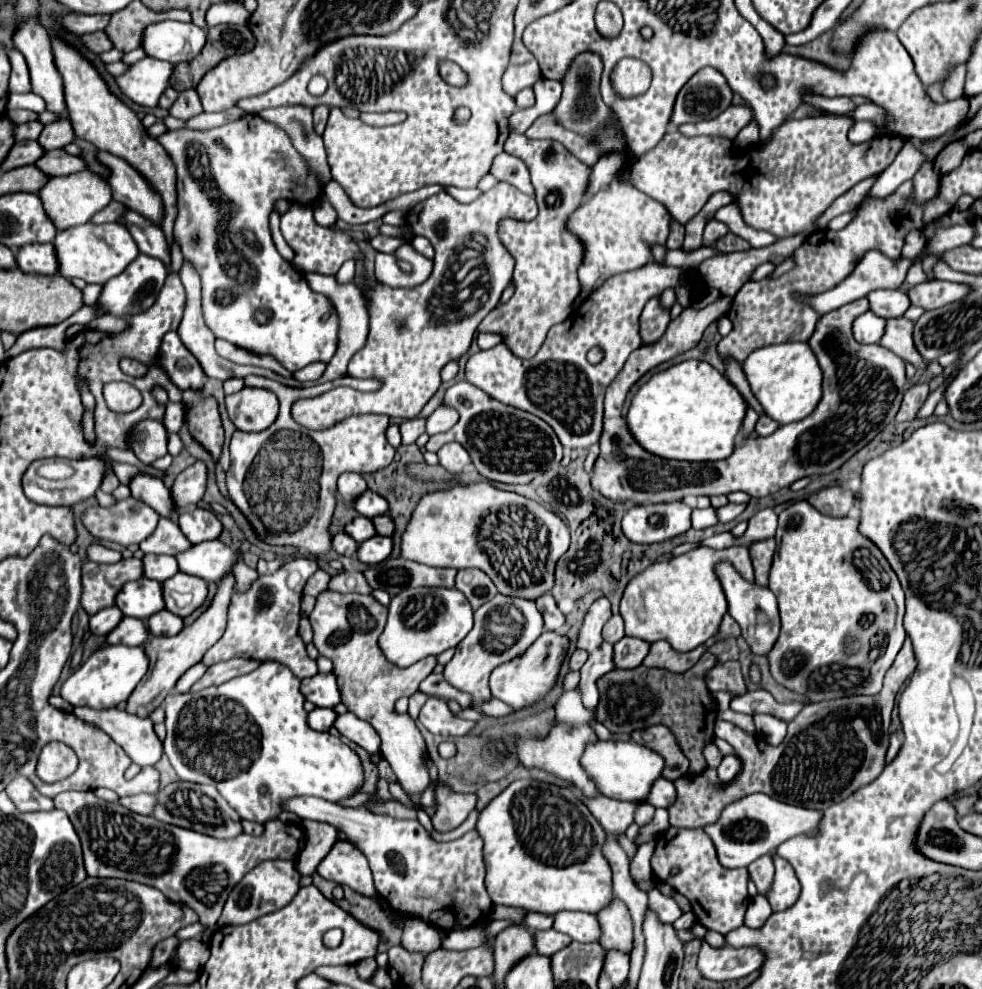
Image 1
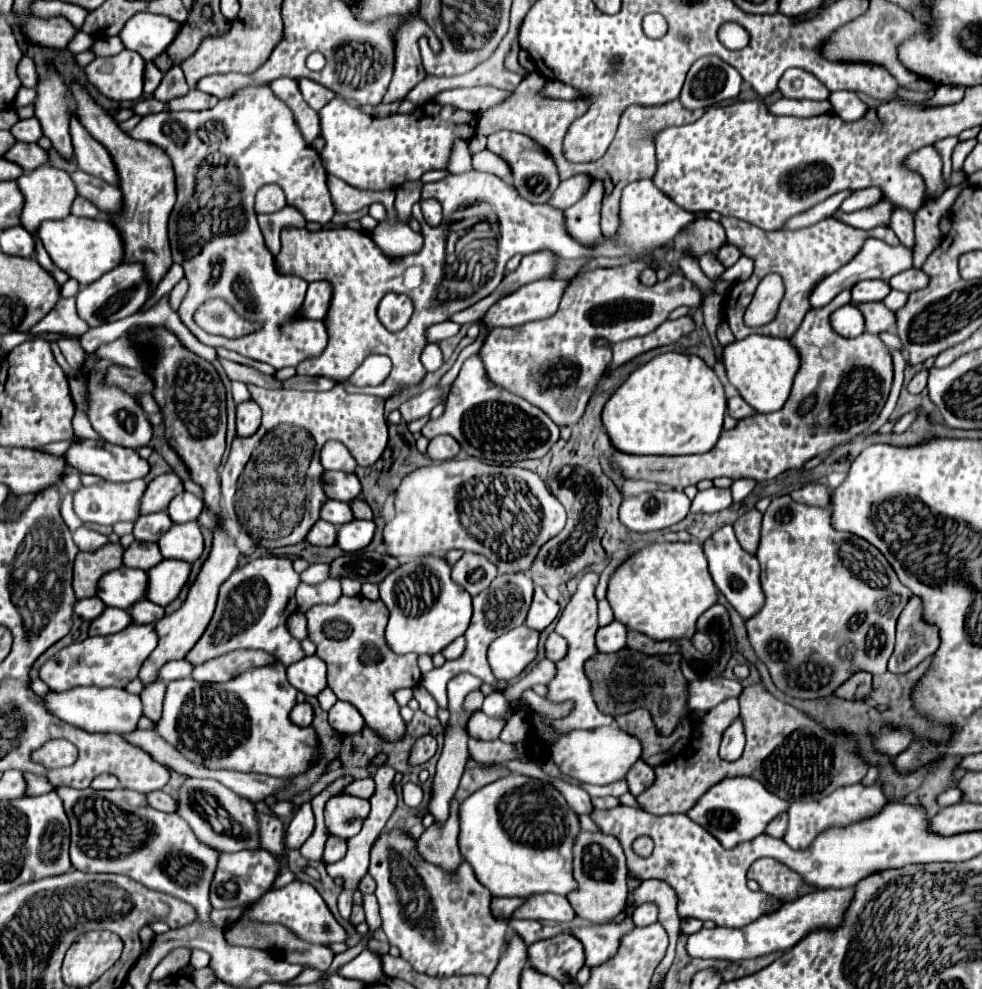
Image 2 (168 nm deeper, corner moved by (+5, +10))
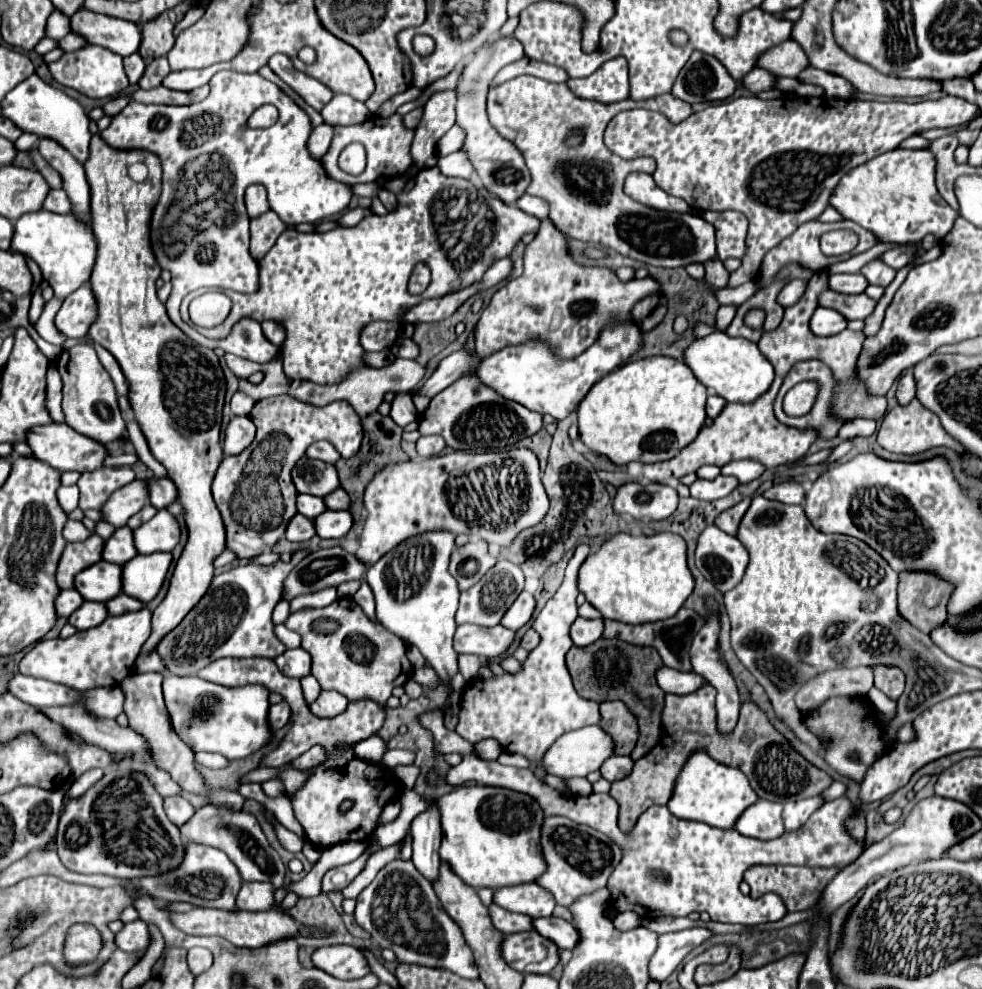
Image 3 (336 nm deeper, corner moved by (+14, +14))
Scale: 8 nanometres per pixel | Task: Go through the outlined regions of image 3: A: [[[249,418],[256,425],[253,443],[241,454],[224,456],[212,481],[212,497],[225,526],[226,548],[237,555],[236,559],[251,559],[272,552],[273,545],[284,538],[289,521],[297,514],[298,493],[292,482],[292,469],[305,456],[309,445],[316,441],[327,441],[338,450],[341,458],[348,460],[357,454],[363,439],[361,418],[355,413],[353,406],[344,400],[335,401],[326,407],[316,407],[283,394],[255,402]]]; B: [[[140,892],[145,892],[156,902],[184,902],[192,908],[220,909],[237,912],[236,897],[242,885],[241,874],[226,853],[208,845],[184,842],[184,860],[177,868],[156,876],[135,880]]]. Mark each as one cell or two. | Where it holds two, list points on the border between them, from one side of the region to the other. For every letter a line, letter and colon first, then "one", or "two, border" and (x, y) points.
A: one
B: one

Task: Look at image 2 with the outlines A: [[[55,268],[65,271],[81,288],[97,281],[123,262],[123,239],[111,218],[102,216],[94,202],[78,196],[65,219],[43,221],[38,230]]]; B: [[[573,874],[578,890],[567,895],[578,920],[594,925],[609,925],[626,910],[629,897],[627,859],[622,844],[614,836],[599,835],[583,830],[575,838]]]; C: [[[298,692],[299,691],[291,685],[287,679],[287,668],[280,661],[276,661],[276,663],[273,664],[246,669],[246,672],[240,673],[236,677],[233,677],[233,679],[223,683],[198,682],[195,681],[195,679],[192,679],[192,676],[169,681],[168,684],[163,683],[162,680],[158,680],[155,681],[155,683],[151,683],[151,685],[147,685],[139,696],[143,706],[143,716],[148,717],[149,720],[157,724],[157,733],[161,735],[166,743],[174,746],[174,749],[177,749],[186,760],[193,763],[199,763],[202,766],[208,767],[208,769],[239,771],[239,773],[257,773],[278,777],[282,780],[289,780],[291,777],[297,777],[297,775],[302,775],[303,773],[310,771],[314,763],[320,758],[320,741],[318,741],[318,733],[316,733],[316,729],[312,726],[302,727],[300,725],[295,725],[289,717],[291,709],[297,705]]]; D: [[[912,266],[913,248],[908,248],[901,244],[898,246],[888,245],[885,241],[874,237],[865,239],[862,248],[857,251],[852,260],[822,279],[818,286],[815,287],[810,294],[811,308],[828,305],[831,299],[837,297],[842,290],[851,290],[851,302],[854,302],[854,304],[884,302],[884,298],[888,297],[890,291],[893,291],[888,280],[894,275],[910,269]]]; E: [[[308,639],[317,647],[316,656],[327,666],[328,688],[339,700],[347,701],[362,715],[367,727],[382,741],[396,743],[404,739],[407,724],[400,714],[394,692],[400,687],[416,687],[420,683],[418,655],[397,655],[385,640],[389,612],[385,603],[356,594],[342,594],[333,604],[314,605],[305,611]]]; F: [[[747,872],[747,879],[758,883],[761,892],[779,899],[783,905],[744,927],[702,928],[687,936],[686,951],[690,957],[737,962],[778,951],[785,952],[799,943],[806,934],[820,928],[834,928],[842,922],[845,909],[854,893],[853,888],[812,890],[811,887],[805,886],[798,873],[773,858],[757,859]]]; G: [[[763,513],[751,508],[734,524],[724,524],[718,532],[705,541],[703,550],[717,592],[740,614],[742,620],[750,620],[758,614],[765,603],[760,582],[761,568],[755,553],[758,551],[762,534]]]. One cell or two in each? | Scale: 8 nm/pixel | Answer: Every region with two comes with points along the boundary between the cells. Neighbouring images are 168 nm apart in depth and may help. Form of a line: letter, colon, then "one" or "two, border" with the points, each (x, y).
A: two, border (70, 214), (90, 218), (102, 216)
B: one
C: two, border (167, 684), (164, 691), (161, 713), (156, 723)
D: two, border (887, 282), (881, 279), (865, 279), (860, 280), (850, 289)
E: one
F: two, border (812, 890), (797, 897), (783, 902)
G: two, border (733, 524), (733, 532), (737, 542), (754, 555)

